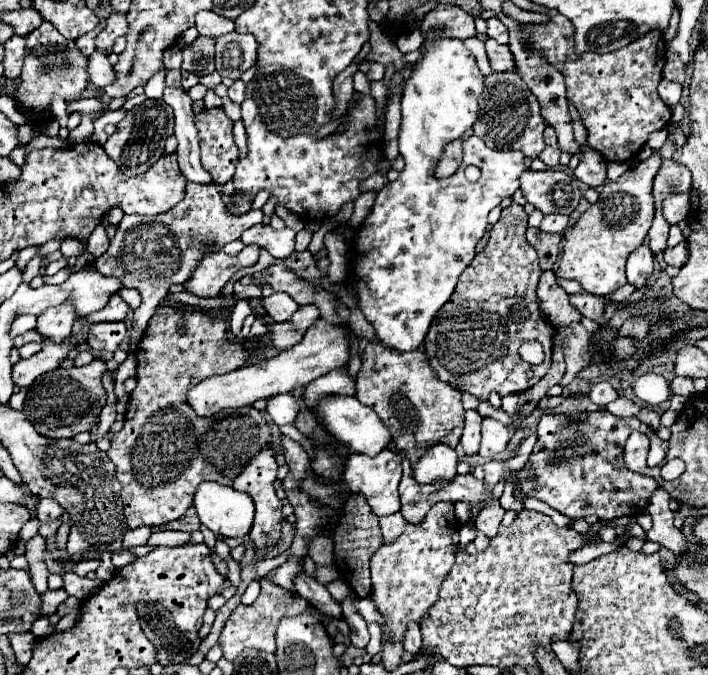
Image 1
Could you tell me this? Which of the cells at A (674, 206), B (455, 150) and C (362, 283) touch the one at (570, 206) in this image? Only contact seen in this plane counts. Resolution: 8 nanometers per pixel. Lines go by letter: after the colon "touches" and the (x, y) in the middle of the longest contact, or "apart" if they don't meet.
A: apart
B: apart
C: touches (519, 177)

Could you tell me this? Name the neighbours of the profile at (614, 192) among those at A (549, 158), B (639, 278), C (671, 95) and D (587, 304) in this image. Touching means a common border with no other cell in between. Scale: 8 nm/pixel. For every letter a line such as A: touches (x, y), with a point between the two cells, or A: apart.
A: apart
B: touches (626, 260)
C: apart
D: touches (593, 293)

